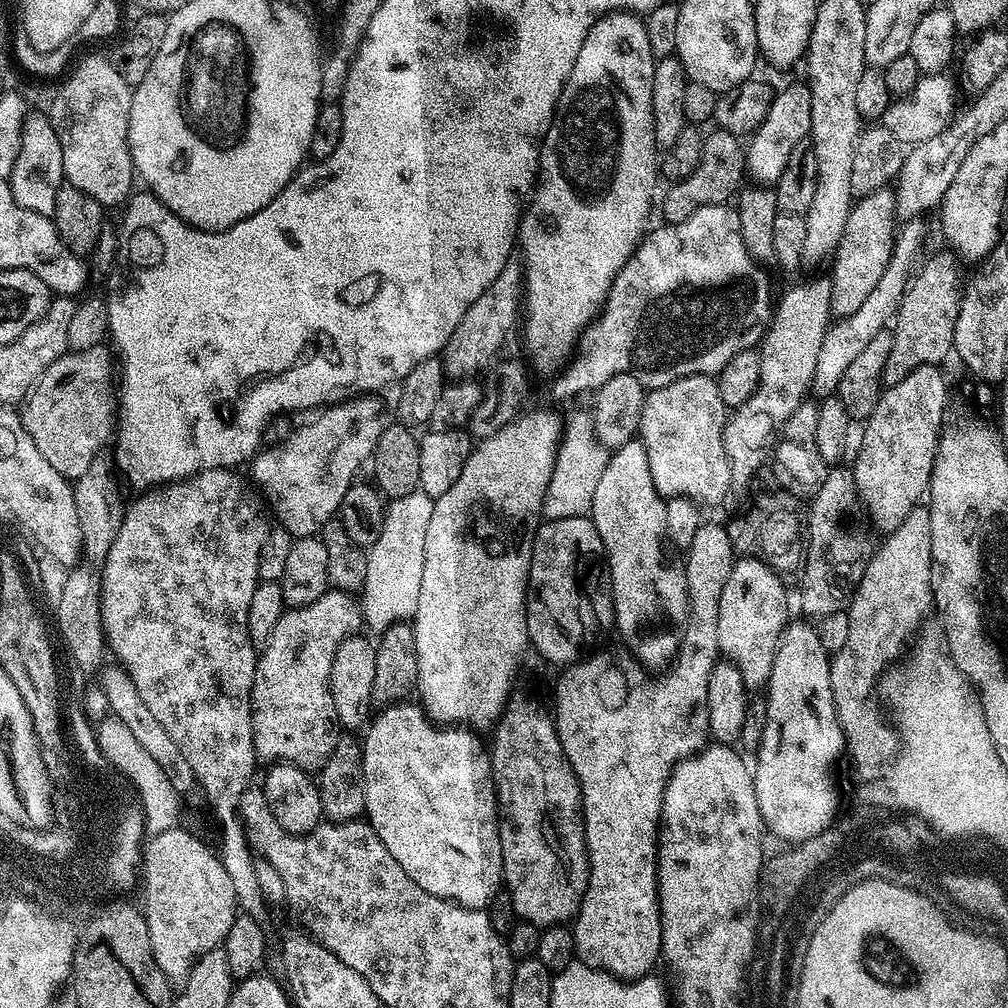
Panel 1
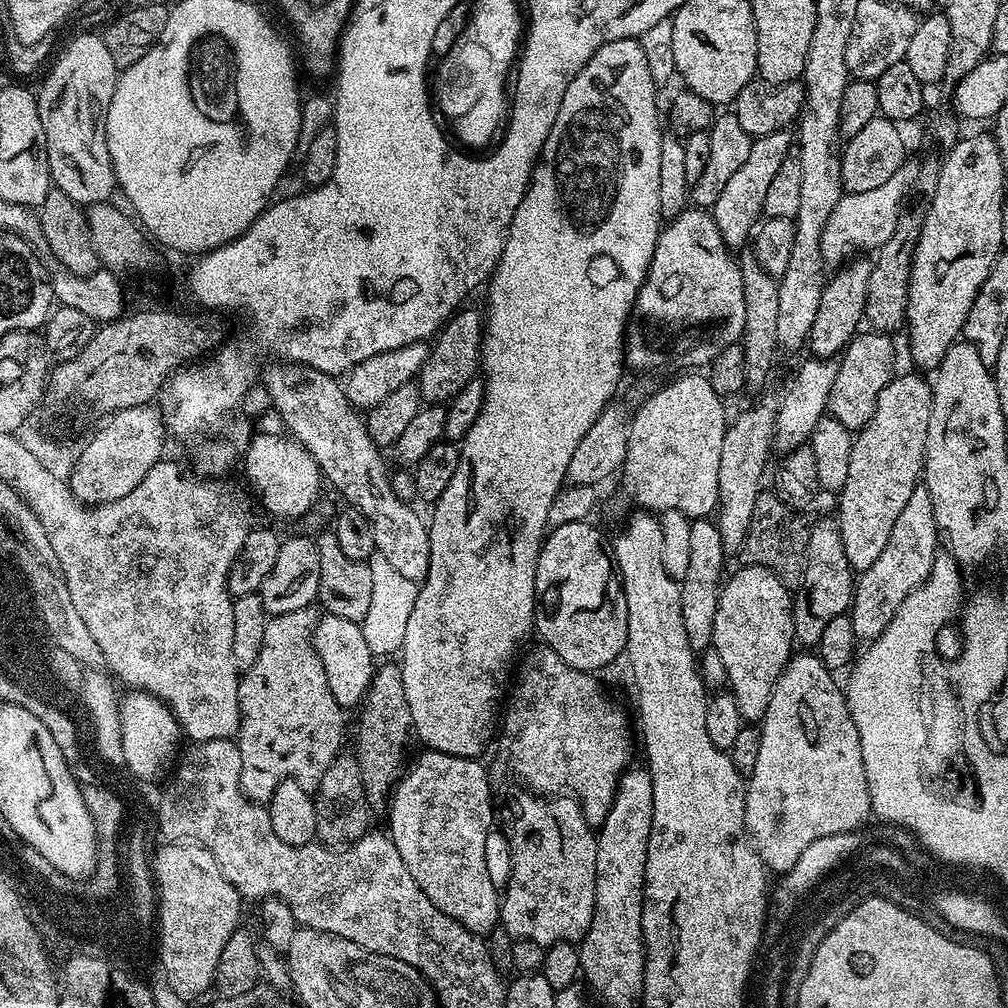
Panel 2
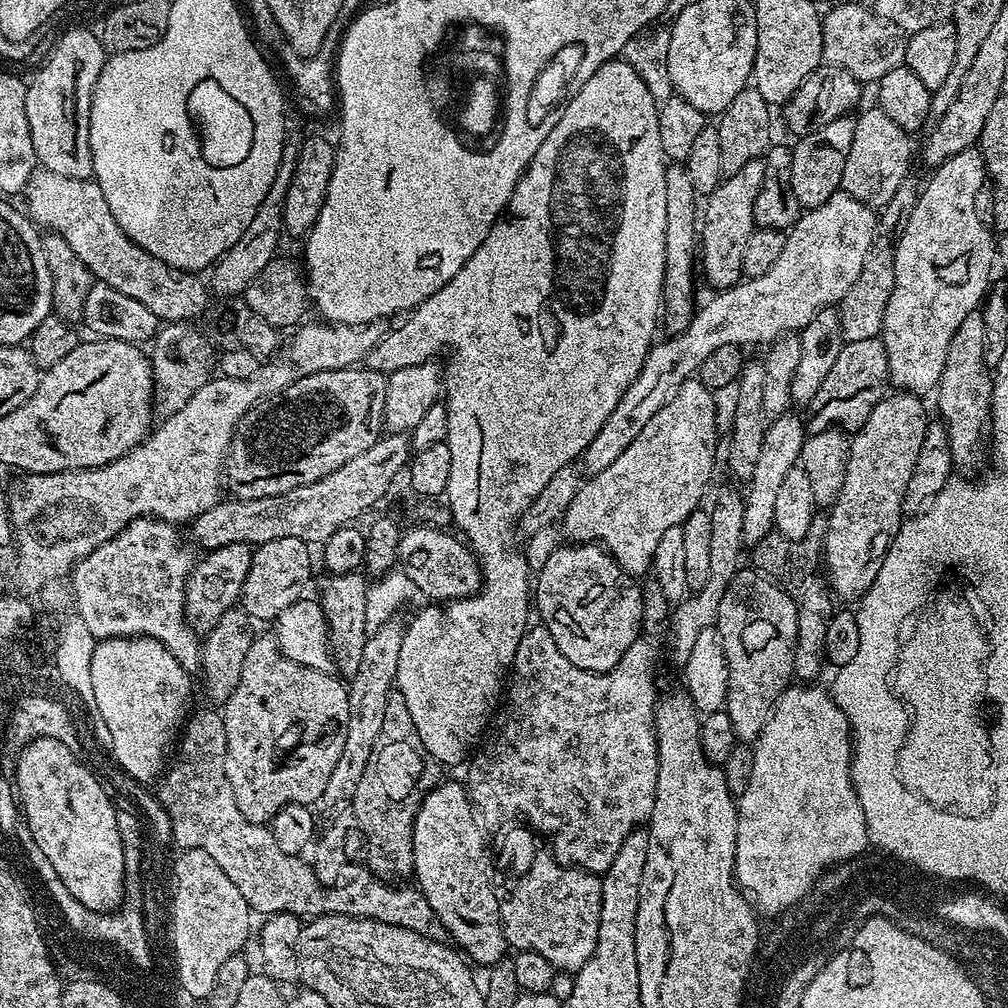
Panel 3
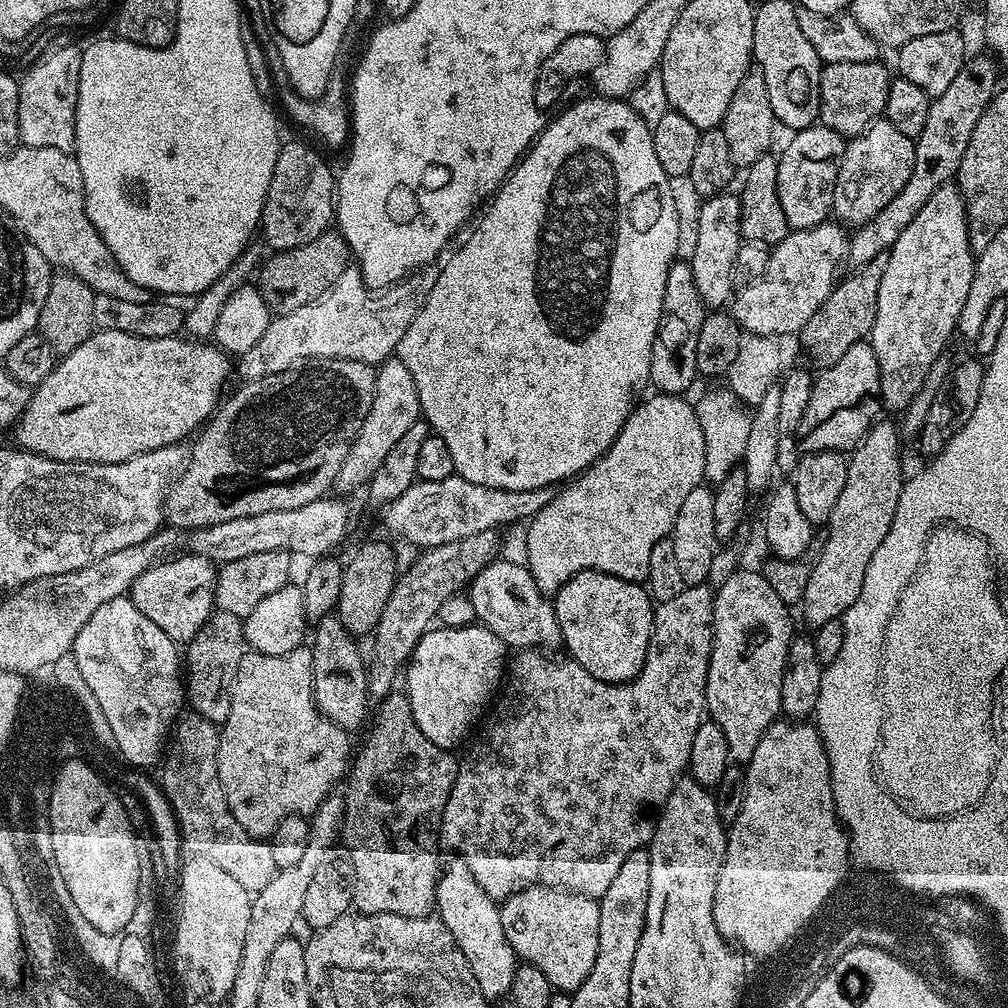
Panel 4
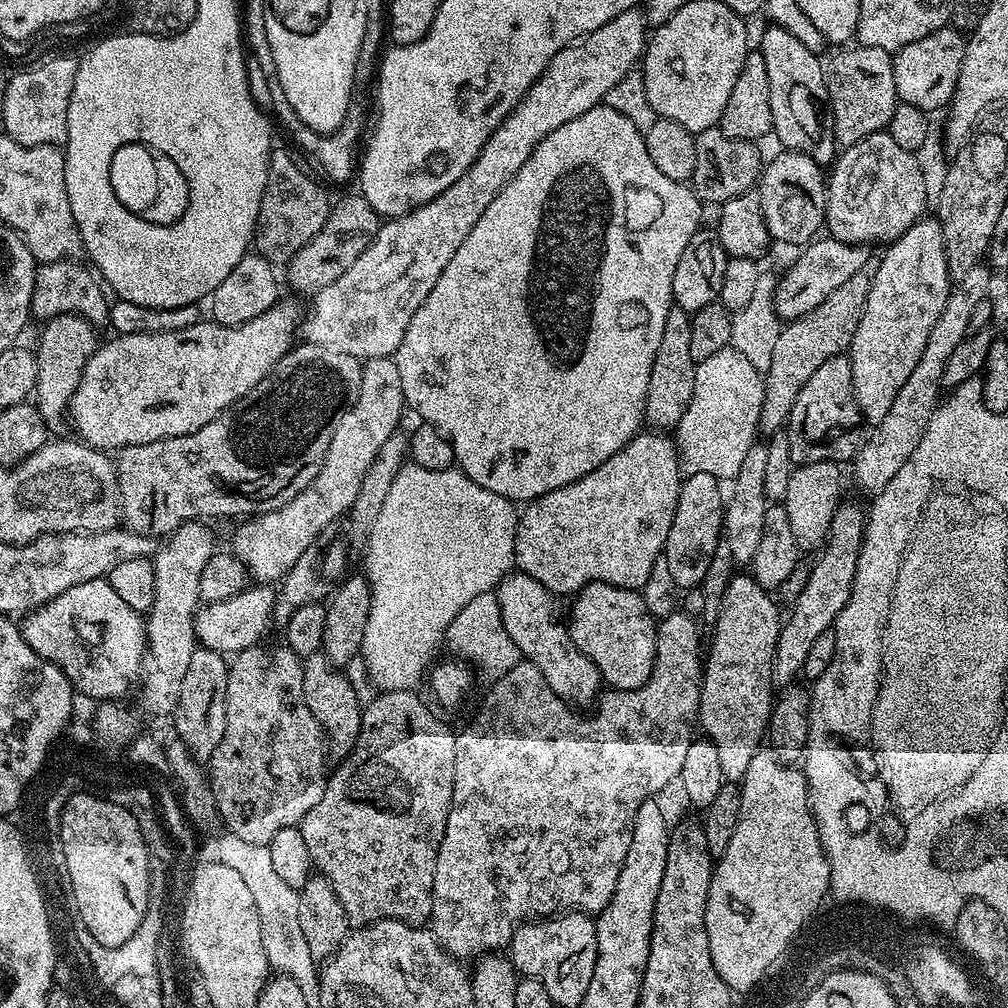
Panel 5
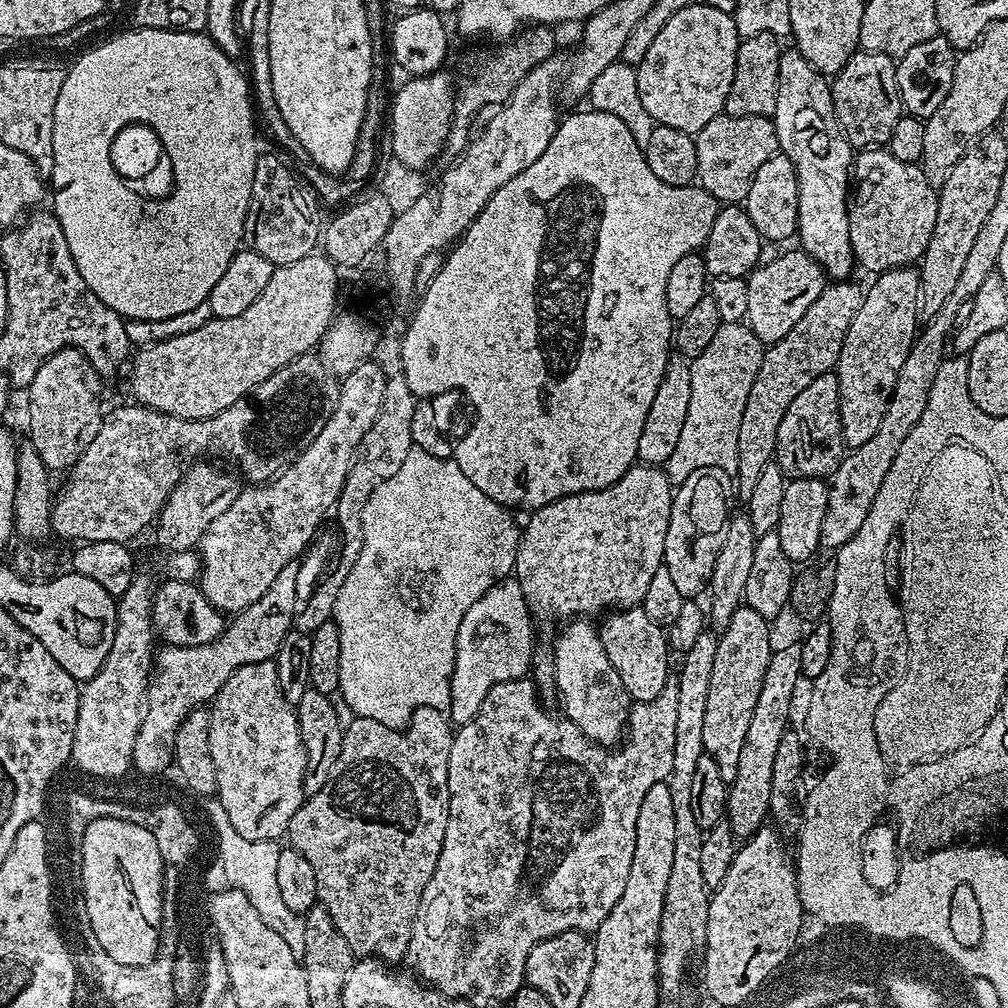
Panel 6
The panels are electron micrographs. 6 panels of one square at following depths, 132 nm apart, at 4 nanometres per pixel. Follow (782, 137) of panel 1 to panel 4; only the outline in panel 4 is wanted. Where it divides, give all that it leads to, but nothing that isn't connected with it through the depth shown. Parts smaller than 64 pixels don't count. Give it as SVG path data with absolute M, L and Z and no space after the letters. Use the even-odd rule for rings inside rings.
M725 190L716 196L707 197L700 208L700 217L696 220L696 241L692 244L690 263L694 272L694 286L698 286L698 294L704 299L705 305L712 310L720 310L733 299L734 289L734 257L742 243L740 234L740 197L731 191Z

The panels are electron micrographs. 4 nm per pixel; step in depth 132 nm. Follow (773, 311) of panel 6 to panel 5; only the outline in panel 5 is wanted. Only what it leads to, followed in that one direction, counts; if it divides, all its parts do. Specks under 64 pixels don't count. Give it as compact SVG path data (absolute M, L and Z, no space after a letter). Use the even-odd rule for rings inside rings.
M831 238L820 239L813 239L799 253L796 261L787 265L785 272L788 273L779 277L779 284L773 295L773 306L781 321L797 320L810 314L814 306L826 302L826 298L830 298L830 294L834 294L838 286L842 286L853 274L858 274L858 270L862 270L862 266L866 266L870 259L869 249L865 245L847 244Z

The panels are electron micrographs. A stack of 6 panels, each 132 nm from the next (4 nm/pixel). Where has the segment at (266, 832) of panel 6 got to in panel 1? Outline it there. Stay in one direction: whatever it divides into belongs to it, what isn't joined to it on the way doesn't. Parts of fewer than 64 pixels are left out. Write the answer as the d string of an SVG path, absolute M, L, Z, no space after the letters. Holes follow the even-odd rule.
M329 590L320 595L318 599L309 604L289 607L282 614L282 618L278 618L278 626L274 626L274 634L270 634L270 638L259 649L256 657L256 669L254 670L254 682L252 683L252 737L254 738L254 750L256 751L257 761L275 762L278 764L293 764L295 768L303 768L305 770L318 770L326 762L326 758L330 758L330 754L334 750L334 746L339 742L342 735L342 725L338 718L338 710L334 710L334 698L330 690L330 670L334 662L334 654L341 641L345 636L349 636L357 631L356 627L362 624L362 608L359 603L356 604L351 595L347 592L337 592Z

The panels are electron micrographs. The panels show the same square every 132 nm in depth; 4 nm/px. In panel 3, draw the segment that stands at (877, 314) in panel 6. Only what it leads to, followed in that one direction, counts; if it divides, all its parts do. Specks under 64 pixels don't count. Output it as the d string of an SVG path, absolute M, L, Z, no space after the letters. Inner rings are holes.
M971 147L954 154L954 158L946 158L946 162L938 165L931 175L928 185L925 183L921 187L914 214L910 214L896 241L894 290L890 290L890 302L886 302L882 333L891 387L902 392L913 392L918 397L923 397L924 392L931 393L939 385L942 370L946 366L946 350L950 350L950 338L954 338L954 330L958 330L966 314L981 307L993 283L992 268L994 272L998 260L993 229L986 220L984 225L976 209L976 199L980 191L986 188L984 159L980 157L979 151Z

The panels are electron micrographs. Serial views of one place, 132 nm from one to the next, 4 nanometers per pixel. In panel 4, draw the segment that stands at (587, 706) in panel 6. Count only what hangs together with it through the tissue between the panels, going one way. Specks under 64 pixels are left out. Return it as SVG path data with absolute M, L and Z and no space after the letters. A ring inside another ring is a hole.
M497 558L467 585L466 597L473 604L475 619L489 628L512 650L560 648L560 627L553 601L538 590L523 563Z

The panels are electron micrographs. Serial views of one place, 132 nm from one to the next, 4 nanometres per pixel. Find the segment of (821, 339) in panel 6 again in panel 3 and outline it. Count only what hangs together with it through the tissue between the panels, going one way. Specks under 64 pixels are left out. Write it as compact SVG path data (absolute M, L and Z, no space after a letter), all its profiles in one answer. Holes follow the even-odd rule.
M909 178L898 186L898 191L890 202L884 205L878 216L876 237L866 254L866 262L862 262L862 274L858 274L854 286L846 290L838 305L842 334L847 342L862 342L862 338L877 338L883 333L886 318L886 302L890 302L890 290L894 290L894 254L896 241L900 231L906 226L910 214L914 214L914 206L920 197L921 185Z

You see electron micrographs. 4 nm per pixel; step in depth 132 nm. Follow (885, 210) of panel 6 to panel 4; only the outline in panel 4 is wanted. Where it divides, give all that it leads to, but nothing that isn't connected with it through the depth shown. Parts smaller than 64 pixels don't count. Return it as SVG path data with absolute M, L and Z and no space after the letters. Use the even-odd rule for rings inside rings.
M886 118L876 120L861 136L851 137L844 145L844 157L834 186L832 210L837 221L845 225L865 224L906 186L914 170L916 145L913 137L902 134ZM845 220L845 221L844 221ZM848 223L848 224L847 224Z

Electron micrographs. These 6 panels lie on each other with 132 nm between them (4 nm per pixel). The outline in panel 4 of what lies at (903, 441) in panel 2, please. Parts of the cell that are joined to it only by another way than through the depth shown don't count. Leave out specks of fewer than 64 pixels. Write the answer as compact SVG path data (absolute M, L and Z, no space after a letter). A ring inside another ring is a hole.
M883 422L873 424L847 457L846 486L842 486L834 514L828 519L828 537L820 548L816 564L811 565L810 582L806 582L802 601L804 620L812 624L813 629L841 619L844 612L854 606L862 591L862 578L866 578L866 566L870 566L874 550L878 550L882 538L886 538L886 530L890 530L890 522L894 522L894 510L898 510L898 498L906 479L906 472L900 469L902 432L897 425L896 428Z

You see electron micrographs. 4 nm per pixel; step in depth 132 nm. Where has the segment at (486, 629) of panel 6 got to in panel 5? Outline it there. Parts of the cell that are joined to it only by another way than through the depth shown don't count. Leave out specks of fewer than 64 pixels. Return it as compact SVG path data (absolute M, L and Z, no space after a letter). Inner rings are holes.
M493 591L483 592L476 598L472 598L459 611L457 618L450 622L445 632L445 641L455 657L468 663L479 675L486 678L485 681L497 680L502 674L508 673L514 665L521 663L522 657L513 639L506 632L502 622L501 607Z

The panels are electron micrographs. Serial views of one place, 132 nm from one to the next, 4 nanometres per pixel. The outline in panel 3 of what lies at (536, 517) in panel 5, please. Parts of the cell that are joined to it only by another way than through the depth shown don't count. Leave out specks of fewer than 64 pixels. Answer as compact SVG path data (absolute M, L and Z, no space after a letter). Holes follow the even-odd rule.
M699 378L682 382L676 396L646 422L642 434L622 450L622 455L602 474L587 477L581 483L578 494L565 510L562 517L562 532L569 541L576 544L599 544L616 559L618 566L627 576L640 578L652 567L654 549L662 538L663 532L670 526L681 526L686 517L701 507L704 487L712 476L712 463L716 460L716 441L718 435L715 426L715 402L713 389L708 388Z

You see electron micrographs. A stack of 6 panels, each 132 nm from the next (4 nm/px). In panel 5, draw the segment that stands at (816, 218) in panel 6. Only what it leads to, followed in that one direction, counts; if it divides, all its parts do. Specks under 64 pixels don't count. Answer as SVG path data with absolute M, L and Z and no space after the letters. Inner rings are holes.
M765 27L758 51L766 62L766 76L770 82L770 110L772 132L785 149L801 152L817 166L828 166L838 155L838 145L832 125L832 107L828 104L826 68L821 57L806 50L790 30Z

